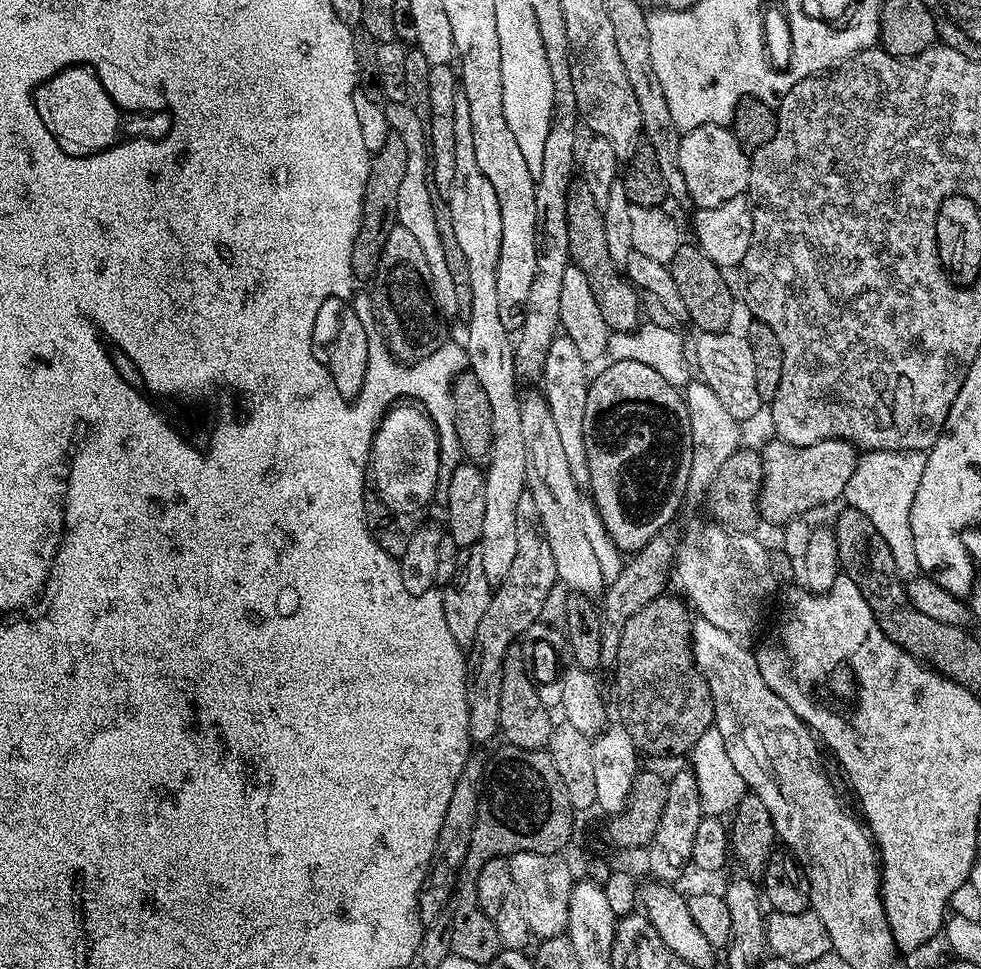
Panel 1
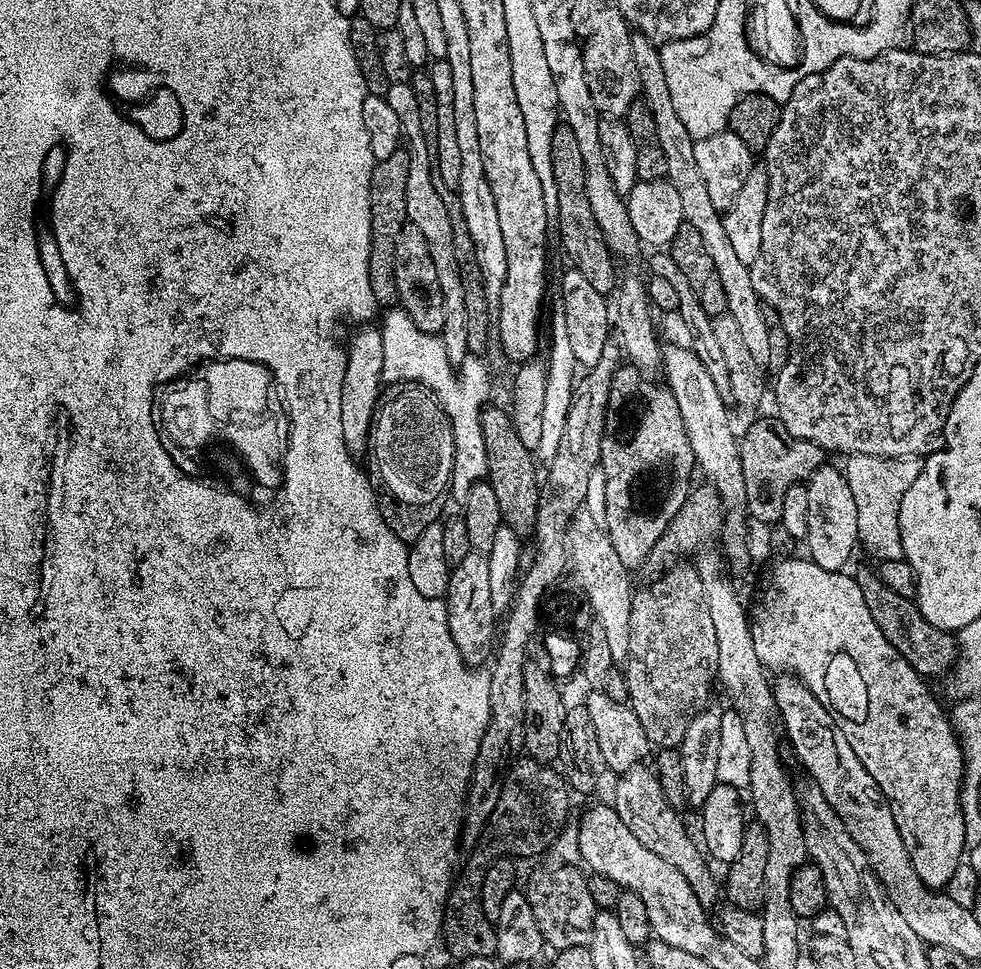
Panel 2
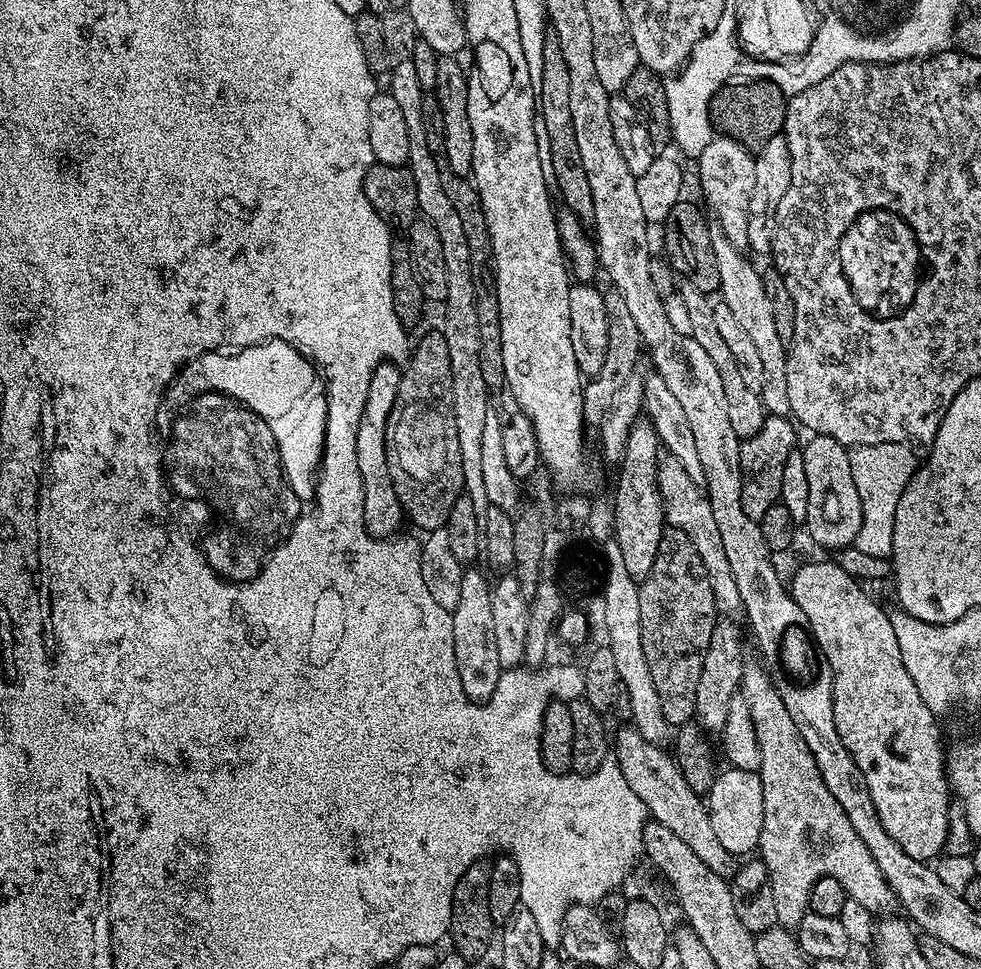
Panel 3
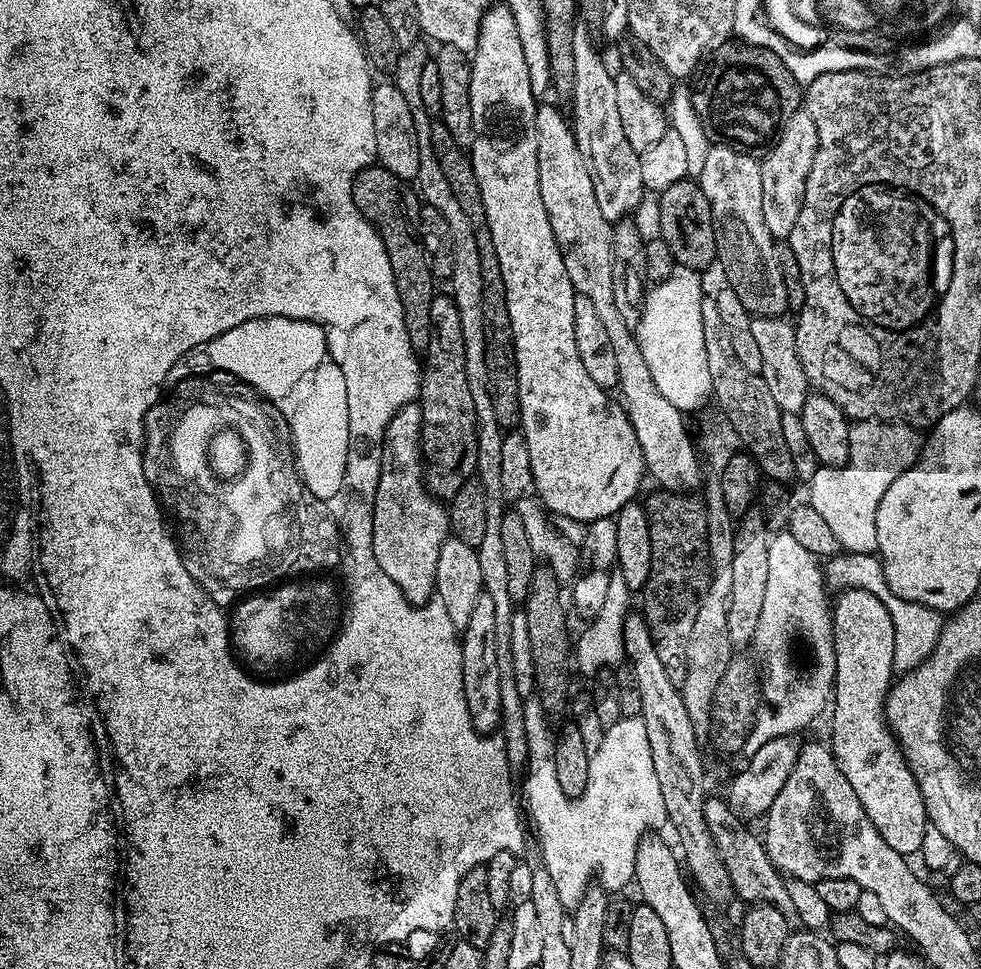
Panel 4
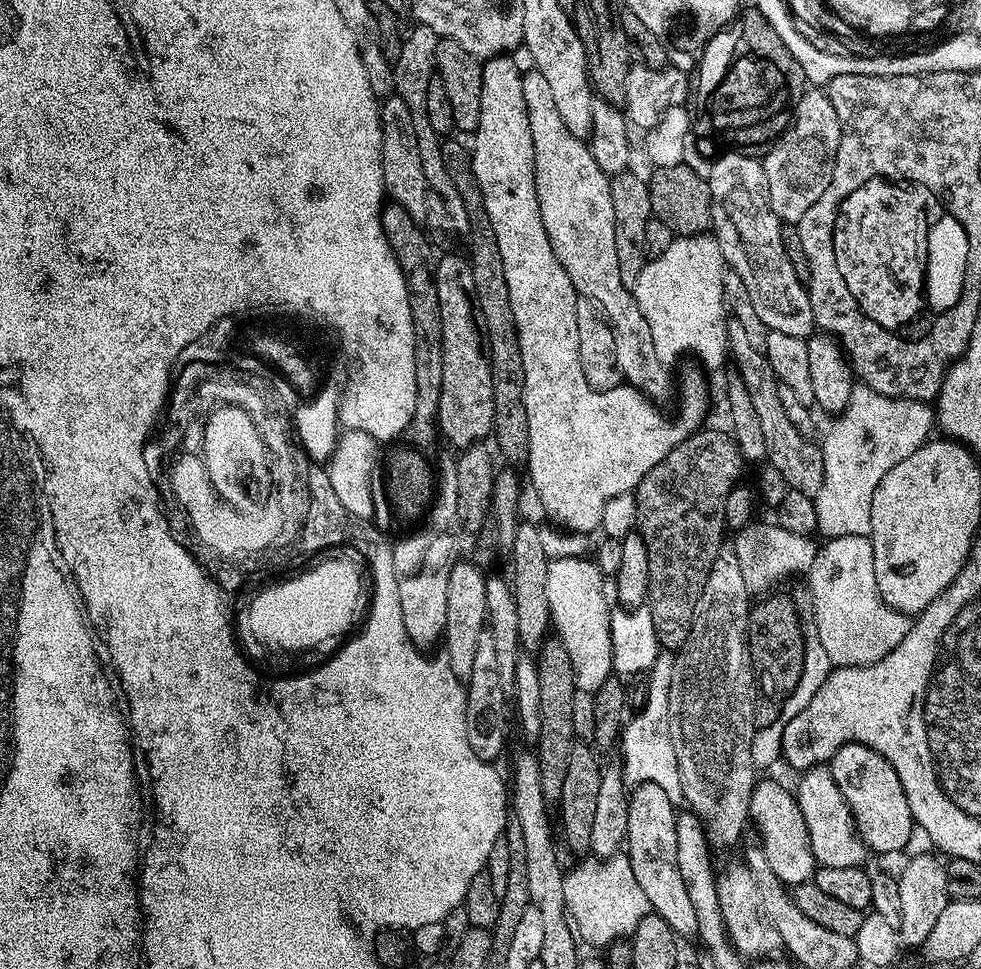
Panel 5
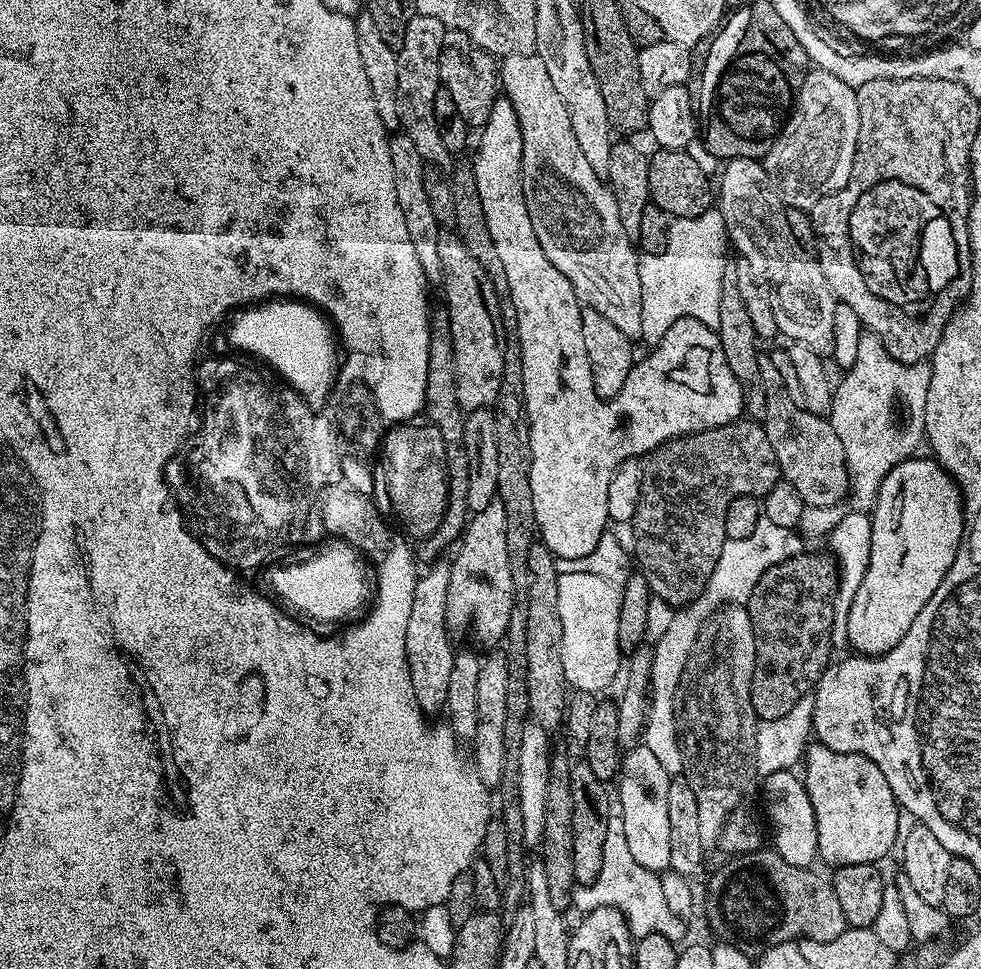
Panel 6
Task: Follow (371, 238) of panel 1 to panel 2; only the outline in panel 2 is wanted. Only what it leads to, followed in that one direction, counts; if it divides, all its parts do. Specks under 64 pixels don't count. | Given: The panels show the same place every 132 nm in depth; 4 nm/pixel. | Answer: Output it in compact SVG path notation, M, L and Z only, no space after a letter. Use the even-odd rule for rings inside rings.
M402 146L390 154L390 158L375 161L370 178L373 189L370 206L372 219L372 249L370 250L370 288L374 290L377 305L392 306L398 301L398 286L394 278L394 242L398 240L398 230L408 223L406 214L406 181L410 175L410 154L407 147Z

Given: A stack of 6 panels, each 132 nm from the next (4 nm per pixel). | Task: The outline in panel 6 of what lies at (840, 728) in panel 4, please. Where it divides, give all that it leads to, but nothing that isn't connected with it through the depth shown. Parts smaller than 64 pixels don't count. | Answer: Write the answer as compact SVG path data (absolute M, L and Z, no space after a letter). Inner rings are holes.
M812 742L802 757L803 768L804 788L810 794L810 806L814 806L818 826L818 856L821 861L832 864L833 869L851 864L876 864L895 844L897 847L901 807L896 803L894 790L890 790L890 782L886 782L886 774L882 774L874 762L857 752L835 752L819 742Z

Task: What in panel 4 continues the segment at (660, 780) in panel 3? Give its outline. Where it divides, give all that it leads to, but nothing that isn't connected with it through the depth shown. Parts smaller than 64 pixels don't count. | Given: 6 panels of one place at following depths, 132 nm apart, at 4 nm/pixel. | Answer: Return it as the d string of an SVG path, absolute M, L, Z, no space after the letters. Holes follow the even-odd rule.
M705 799L704 817L712 835L712 841L716 843L720 861L726 866L726 874L730 874L733 893L737 897L741 896L742 899L748 900L747 902L767 904L769 908L777 908L784 916L795 917L794 902L790 902L785 877L770 862L764 849L763 839L757 833L755 836L750 829L743 828L739 824L741 821L737 813L733 812L723 799Z

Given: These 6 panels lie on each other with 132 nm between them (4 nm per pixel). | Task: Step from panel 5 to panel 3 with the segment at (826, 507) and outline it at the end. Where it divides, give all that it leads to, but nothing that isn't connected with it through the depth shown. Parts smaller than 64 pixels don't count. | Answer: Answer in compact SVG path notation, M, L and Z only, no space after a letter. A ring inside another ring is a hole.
M858 444L849 451L850 469L853 471L854 486L861 499L862 524L858 530L854 547L862 554L888 560L894 542L894 514L906 486L916 475L918 459L908 444Z

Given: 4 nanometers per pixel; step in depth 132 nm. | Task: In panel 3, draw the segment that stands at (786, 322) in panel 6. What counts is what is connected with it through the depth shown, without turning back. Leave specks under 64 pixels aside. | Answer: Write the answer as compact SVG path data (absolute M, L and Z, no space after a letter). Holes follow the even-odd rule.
M717 135L708 141L706 150L702 150L698 164L700 164L700 188L704 191L703 203L715 227L720 228L726 238L730 238L735 248L743 249L748 242L746 222L750 218L750 194L754 194L756 156L728 136Z

